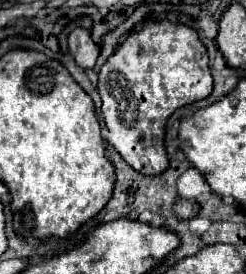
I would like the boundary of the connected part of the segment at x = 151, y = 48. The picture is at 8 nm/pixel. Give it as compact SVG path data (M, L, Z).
M143 22L141 30L131 30L99 70L97 82L103 100L101 112L109 128L109 144L137 172L161 174L167 164L165 124L181 106L203 100L213 90L209 58L197 32L185 24Z

